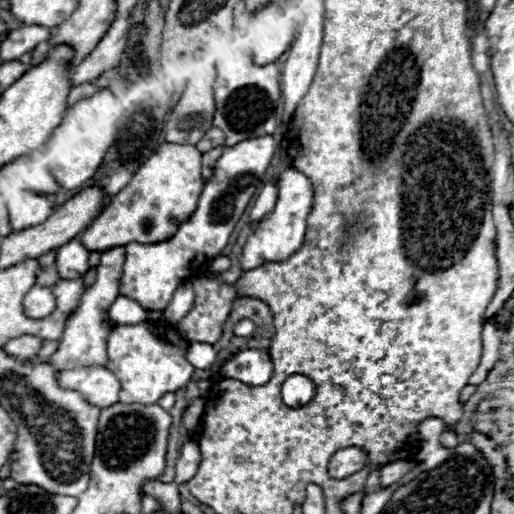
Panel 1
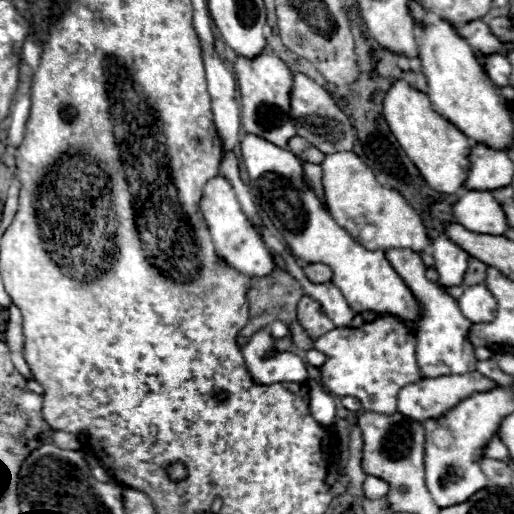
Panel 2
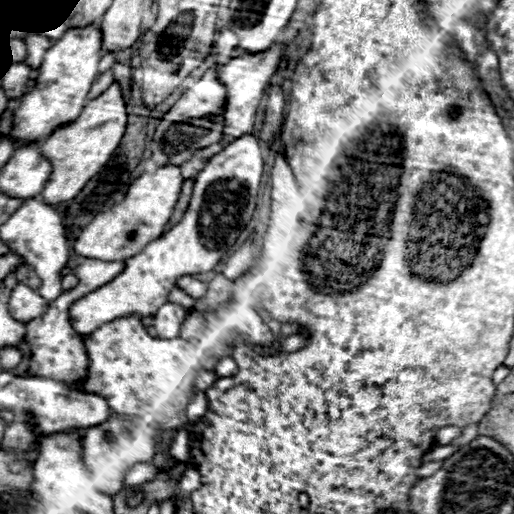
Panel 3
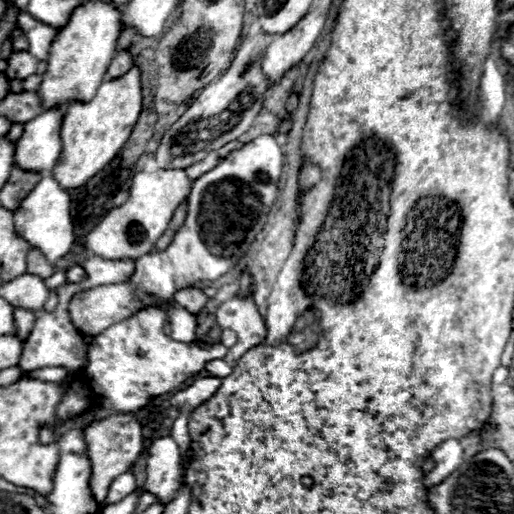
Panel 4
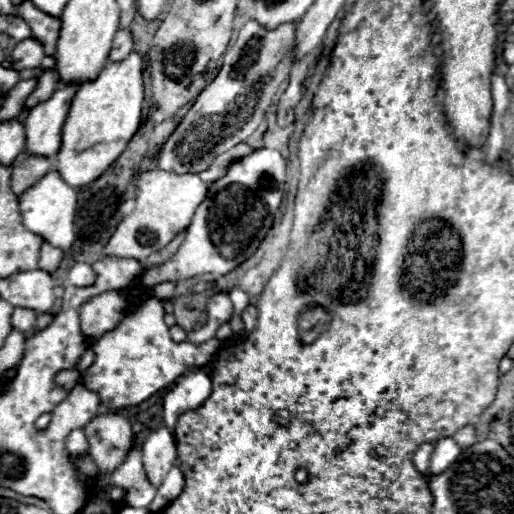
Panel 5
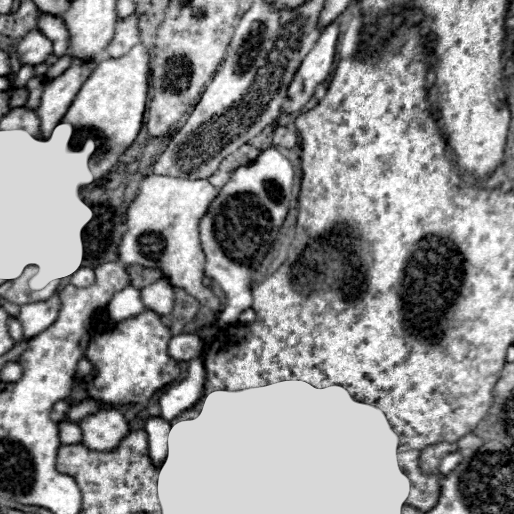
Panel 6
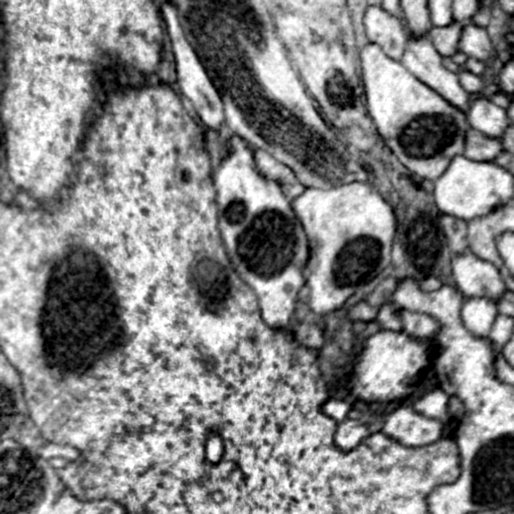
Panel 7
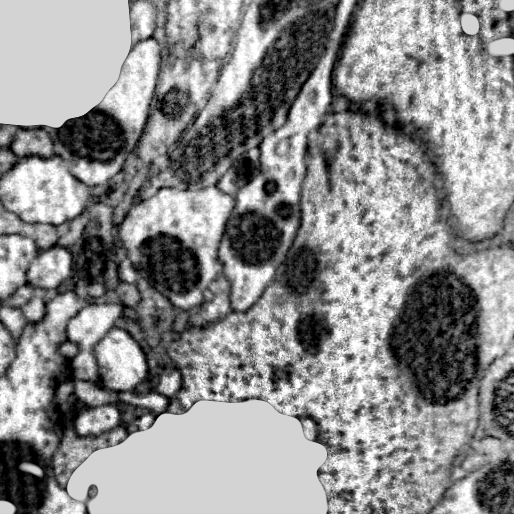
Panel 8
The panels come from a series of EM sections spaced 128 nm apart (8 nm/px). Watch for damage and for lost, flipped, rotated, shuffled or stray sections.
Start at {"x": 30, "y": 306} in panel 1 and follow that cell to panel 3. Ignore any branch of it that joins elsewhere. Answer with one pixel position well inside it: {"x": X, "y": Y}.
{"x": 26, "y": 304}

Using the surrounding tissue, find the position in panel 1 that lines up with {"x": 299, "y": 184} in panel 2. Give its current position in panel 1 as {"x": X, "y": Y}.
{"x": 219, "y": 180}

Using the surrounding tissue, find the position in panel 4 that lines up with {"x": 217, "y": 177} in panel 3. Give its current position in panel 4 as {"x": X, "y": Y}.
{"x": 222, "y": 173}

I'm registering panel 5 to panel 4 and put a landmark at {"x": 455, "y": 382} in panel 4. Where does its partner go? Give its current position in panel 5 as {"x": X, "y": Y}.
{"x": 453, "y": 380}

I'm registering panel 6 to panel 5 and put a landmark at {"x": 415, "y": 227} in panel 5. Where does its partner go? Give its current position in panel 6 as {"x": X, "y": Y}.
{"x": 415, "y": 227}

